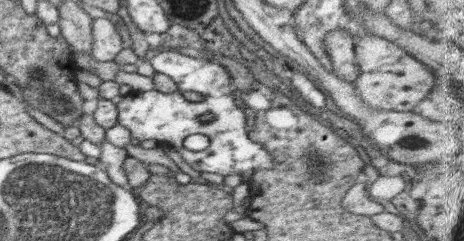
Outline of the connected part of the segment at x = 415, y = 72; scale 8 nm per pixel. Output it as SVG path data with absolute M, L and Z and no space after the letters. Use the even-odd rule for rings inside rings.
M361 35L355 44L355 57L360 75L355 79L356 92L367 107L380 111L410 111L432 90L434 73L419 59L413 58L399 43L376 35Z

